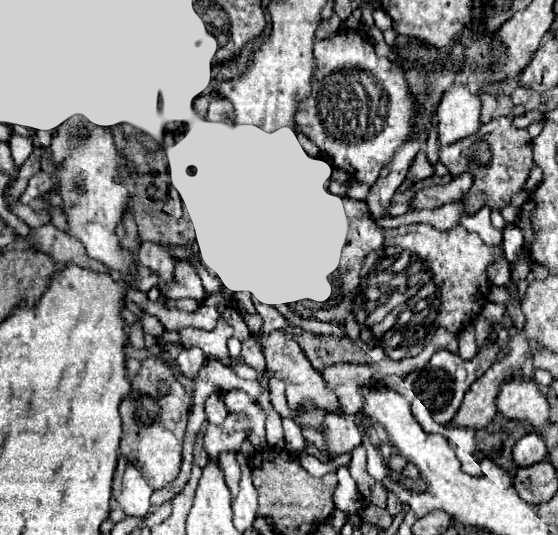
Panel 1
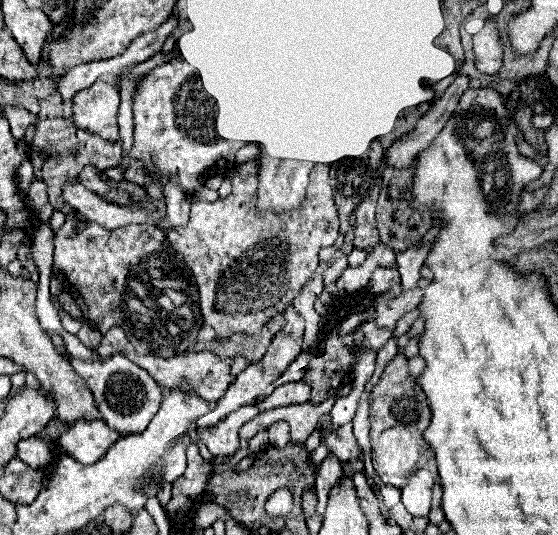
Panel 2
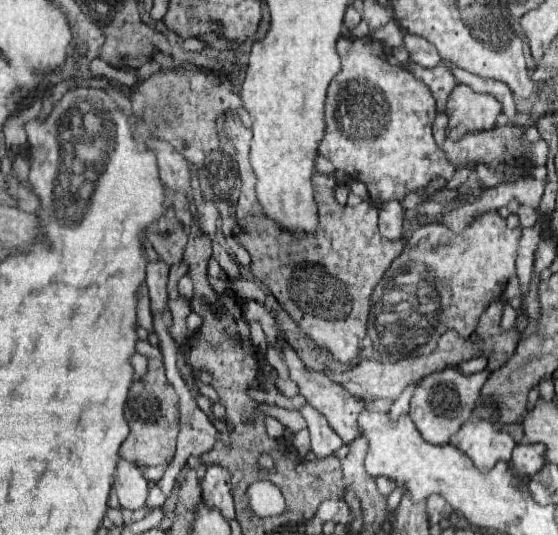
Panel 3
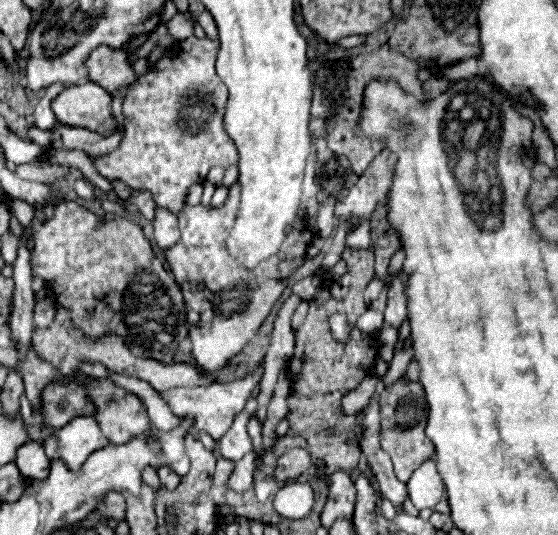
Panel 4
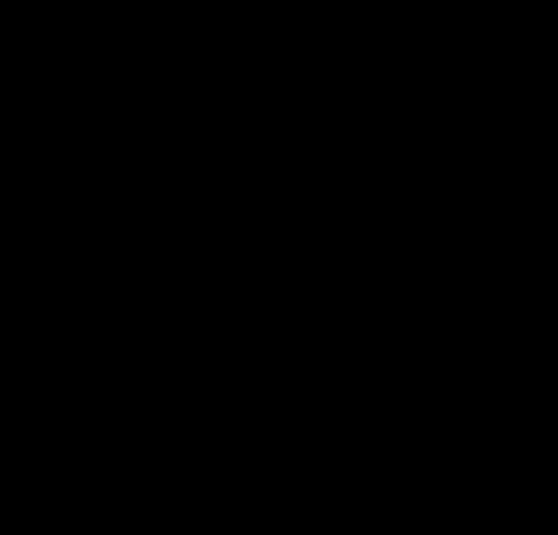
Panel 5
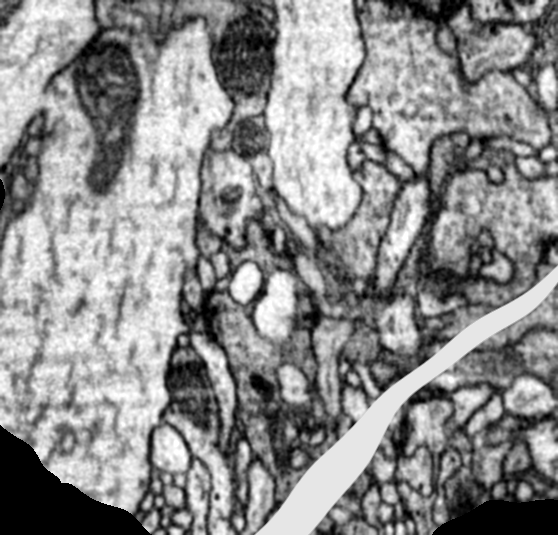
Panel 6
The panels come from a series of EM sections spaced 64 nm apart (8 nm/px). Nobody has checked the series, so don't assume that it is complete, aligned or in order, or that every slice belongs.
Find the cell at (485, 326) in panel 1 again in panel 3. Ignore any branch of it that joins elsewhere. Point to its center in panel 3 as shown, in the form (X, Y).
(509, 318)

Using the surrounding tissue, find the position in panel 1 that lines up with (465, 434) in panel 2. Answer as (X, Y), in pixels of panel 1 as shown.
(91, 435)

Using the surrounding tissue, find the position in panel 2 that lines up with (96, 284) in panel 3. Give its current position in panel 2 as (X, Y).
(452, 289)

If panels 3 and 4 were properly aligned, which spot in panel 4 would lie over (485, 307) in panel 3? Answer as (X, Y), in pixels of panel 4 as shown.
(72, 307)

